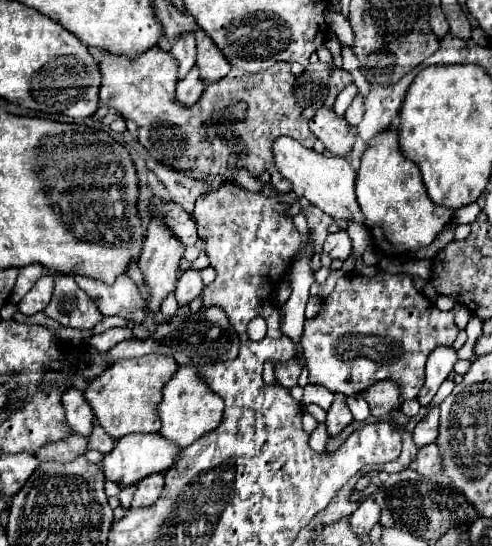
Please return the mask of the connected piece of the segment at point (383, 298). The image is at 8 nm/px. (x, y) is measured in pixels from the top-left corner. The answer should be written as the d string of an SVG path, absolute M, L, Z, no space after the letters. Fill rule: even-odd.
M386 274L376 276L342 276L334 290L322 300L322 308L316 318L306 320L302 346L306 354L306 368L310 372L310 384L320 384L330 392L344 394L344 372L370 372L372 382L392 380L402 388L402 400L412 400L424 386L424 366L430 352L438 346L452 346L458 336L454 324L454 312L442 312L424 294L414 288L412 276L408 274Z

